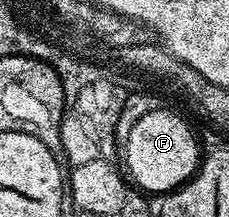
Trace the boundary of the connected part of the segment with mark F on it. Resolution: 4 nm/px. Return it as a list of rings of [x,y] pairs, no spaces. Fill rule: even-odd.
[[[161,109],[154,113],[146,113],[134,129],[130,129],[130,137],[122,145],[123,162],[128,162],[127,174],[132,174],[131,182],[137,183],[145,192],[160,191],[168,193],[188,182],[198,170],[202,159],[202,151],[196,148],[196,139],[184,119],[179,119],[172,111]]]

